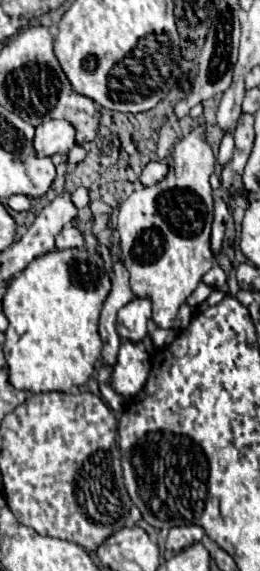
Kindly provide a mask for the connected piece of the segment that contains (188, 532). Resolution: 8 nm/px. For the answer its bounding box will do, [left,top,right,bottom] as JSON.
[166,524,204,552]

